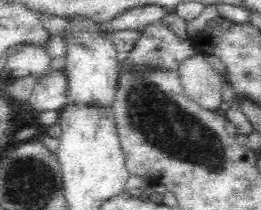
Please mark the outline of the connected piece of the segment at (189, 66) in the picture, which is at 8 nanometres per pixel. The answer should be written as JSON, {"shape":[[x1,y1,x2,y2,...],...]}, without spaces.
{"shape":[[197,53,187,56,179,62,177,70,183,91,203,109,219,112,219,105,223,103,223,80,211,63,207,62,205,55]]}

